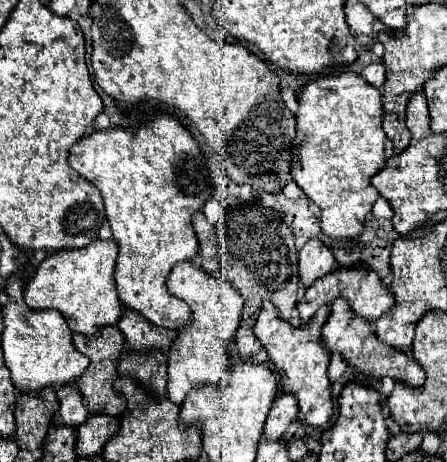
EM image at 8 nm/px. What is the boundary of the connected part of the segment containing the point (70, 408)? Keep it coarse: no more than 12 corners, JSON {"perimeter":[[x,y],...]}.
{"perimeter":[[75,385],[59,387],[61,407],[53,419],[79,427],[89,417]]}

